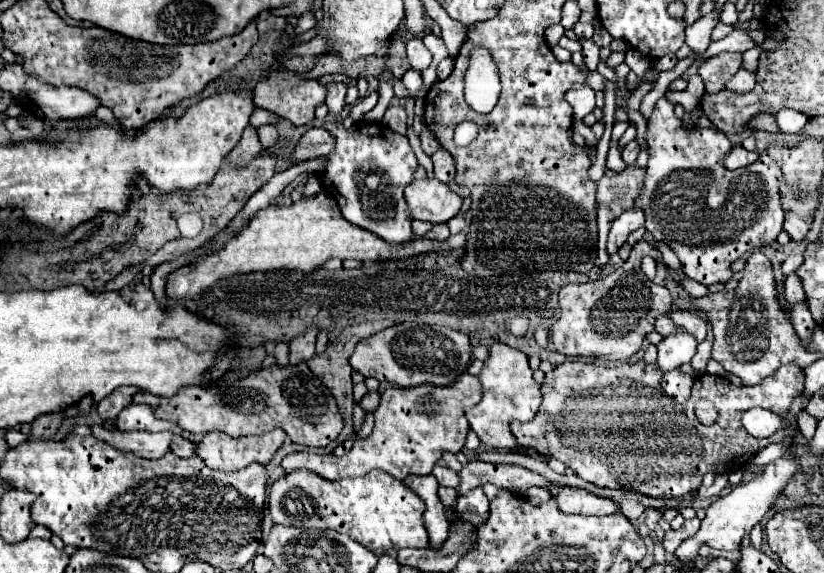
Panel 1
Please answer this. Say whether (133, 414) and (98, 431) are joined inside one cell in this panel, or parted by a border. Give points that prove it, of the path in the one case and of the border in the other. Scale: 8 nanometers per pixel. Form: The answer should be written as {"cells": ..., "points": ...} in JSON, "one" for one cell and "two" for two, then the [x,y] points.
{"cells":"two","points":[[117,428],[120,431],[125,432],[150,431],[151,433],[160,433],[160,431],[171,431]]}

